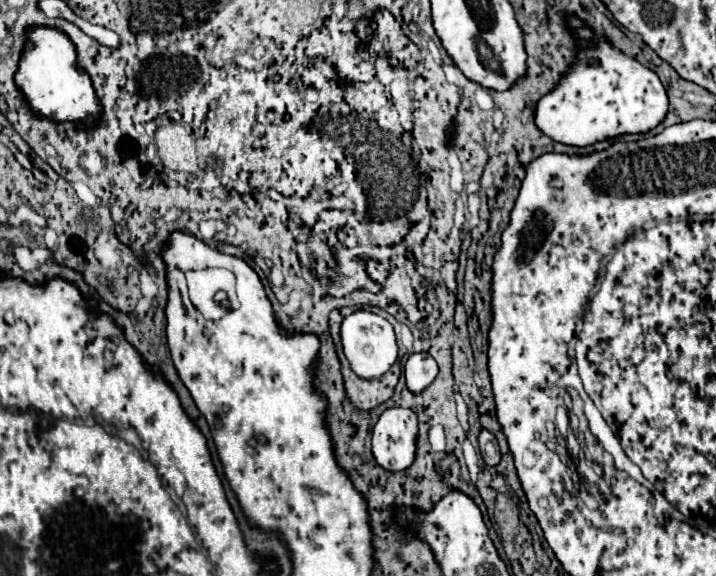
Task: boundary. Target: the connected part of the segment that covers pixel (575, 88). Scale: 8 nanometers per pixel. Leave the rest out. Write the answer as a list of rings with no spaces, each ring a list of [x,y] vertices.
[[[574,15],[568,17],[568,27],[572,27],[580,43],[580,59],[560,79],[558,87],[540,99],[536,107],[538,129],[552,141],[588,147],[626,133],[642,135],[660,125],[668,113],[668,95],[658,75],[636,59],[616,51],[604,39],[596,39],[592,29]]]

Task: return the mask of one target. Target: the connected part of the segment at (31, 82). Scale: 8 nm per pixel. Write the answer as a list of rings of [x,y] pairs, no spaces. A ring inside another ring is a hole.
[[[34,27],[28,31],[28,45],[24,49],[24,55],[16,73],[16,83],[24,91],[28,105],[38,115],[48,115],[50,119],[56,119],[56,121],[78,121],[80,129],[86,129],[90,123],[94,123],[100,117],[100,101],[96,99],[92,81],[86,71],[76,67],[76,49],[70,43],[70,39],[58,29]]]

